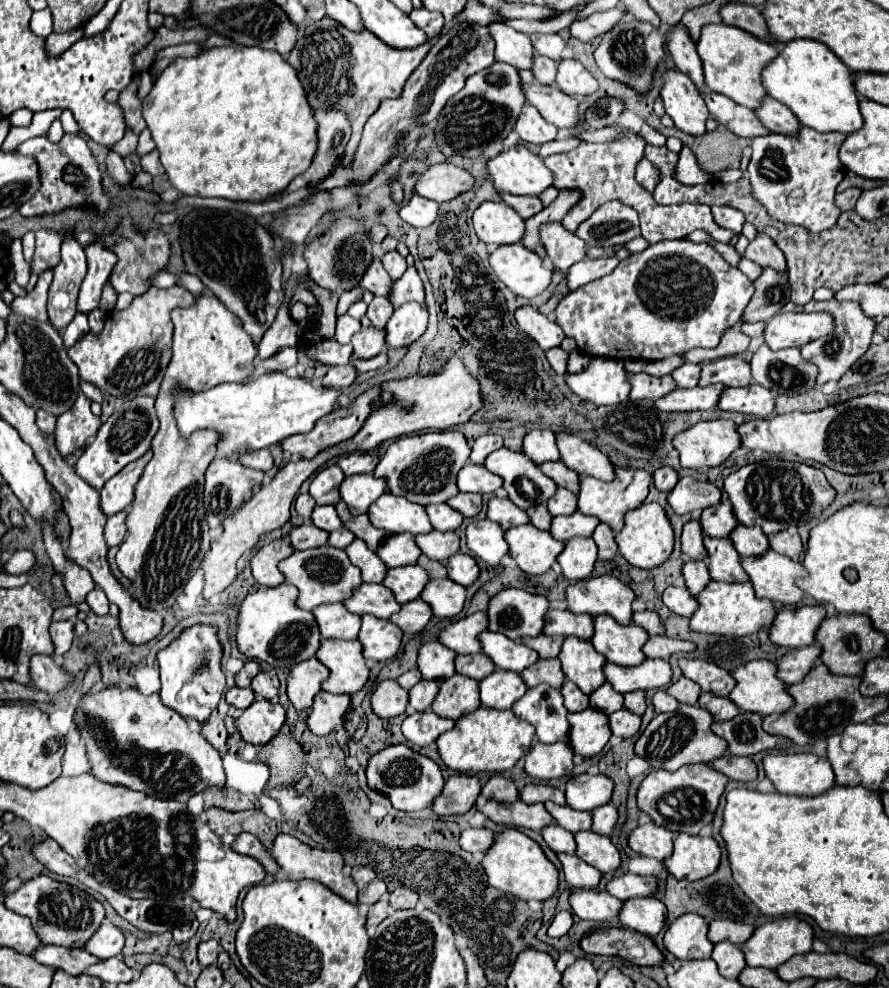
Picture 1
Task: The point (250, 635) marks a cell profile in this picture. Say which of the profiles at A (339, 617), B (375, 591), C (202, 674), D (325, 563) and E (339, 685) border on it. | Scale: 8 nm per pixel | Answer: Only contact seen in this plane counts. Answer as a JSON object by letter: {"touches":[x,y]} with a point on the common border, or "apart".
{"A":{"touches":[317,624]},"B":"apart","C":"apart","D":{"touches":[297,596]},"E":{"touches":[319,647]}}

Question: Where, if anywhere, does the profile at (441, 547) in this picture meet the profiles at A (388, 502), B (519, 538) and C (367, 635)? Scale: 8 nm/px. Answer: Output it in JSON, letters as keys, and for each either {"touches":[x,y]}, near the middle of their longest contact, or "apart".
{"A":{"touches":[424,533]},"B":"apart","C":"apart"}

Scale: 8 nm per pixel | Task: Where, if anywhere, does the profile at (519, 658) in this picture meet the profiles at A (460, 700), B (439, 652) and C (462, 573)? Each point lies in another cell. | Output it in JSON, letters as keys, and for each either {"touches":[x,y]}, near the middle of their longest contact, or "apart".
{"A":"apart","B":"apart","C":"apart"}

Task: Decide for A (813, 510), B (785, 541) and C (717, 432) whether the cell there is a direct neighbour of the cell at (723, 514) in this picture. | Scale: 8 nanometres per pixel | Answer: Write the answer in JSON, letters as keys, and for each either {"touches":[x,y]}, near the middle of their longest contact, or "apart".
{"A":{"touches":[732,508]},"B":"apart","C":"apart"}

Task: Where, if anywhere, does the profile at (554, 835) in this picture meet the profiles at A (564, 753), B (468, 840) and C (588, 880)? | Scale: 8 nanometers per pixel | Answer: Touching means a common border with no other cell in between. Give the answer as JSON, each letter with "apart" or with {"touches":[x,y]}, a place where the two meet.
{"A":"apart","B":"apart","C":{"touches":[566,853]}}

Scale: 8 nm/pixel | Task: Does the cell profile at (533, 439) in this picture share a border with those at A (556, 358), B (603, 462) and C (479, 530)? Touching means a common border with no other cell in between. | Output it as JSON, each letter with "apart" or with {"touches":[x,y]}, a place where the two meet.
{"A":"apart","B":{"touches":[557,448]},"C":"apart"}

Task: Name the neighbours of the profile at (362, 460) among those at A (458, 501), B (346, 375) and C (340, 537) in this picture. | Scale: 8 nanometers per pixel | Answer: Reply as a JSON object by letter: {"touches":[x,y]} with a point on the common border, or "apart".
{"A":"apart","B":"apart","C":"apart"}

